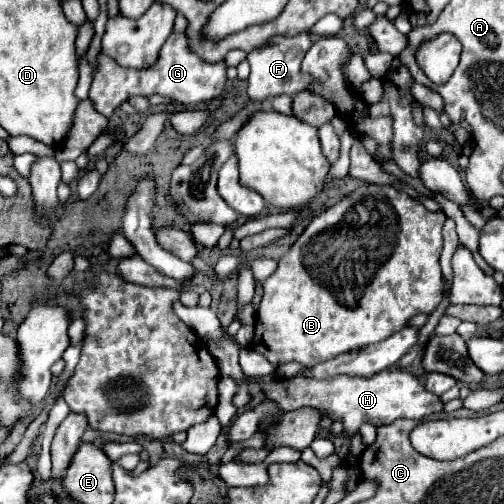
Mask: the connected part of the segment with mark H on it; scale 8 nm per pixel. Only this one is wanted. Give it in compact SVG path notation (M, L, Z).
M384 370L380 374L374 374L370 378L350 378L340 376L332 380L308 380L308 378L276 378L272 384L266 384L262 388L268 398L280 404L284 412L292 412L304 406L318 408L326 412L332 420L344 420L344 432L356 434L362 422L370 422L374 426L382 426L388 422L394 422L398 418L412 418L420 420L430 414L438 414L444 410L444 402L428 392L424 384L404 370Z

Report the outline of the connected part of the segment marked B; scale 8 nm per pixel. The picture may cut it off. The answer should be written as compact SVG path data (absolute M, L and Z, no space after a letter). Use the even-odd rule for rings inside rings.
M372 184L360 186L350 196L342 198L336 206L332 206L326 212L322 212L320 216L316 216L308 224L308 228L302 232L302 236L296 240L296 244L282 256L276 272L264 282L264 296L260 300L258 312L256 312L256 316L258 316L256 330L260 330L262 344L270 352L260 352L260 354L264 354L268 358L268 362L276 368L282 364L288 364L288 362L298 362L302 366L314 366L316 362L330 360L352 348L362 348L362 346L368 346L368 344L374 344L374 342L380 342L380 340L392 336L396 330L402 330L406 326L406 322L416 314L432 314L438 308L438 304L442 302L442 294L444 294L444 274L442 274L440 262L438 262L440 252L442 252L442 226L444 226L444 212L430 212L422 204L418 204L414 198L410 198L406 192L400 192L392 186L372 186Z

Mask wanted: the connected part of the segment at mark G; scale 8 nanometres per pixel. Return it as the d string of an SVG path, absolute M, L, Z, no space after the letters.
M172 34L162 46L156 66L146 68L146 70L122 68L116 62L112 62L108 56L100 54L98 72L92 80L88 98L94 106L94 110L108 118L108 116L112 116L112 112L118 108L120 102L128 100L128 96L160 94L160 96L172 98L180 104L194 106L194 104L204 104L204 102L218 98L224 90L224 84L226 84L226 64L224 62L218 62L218 64L204 62L200 56L196 56L188 50L184 34Z

